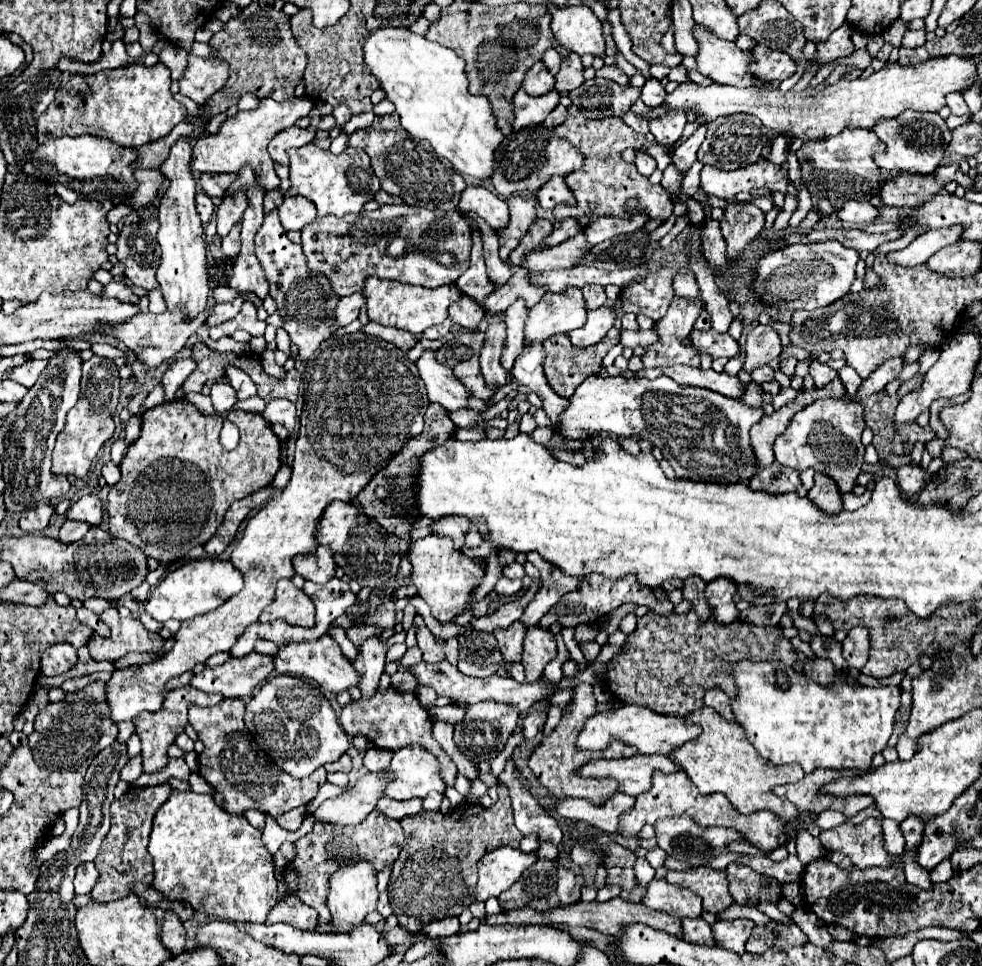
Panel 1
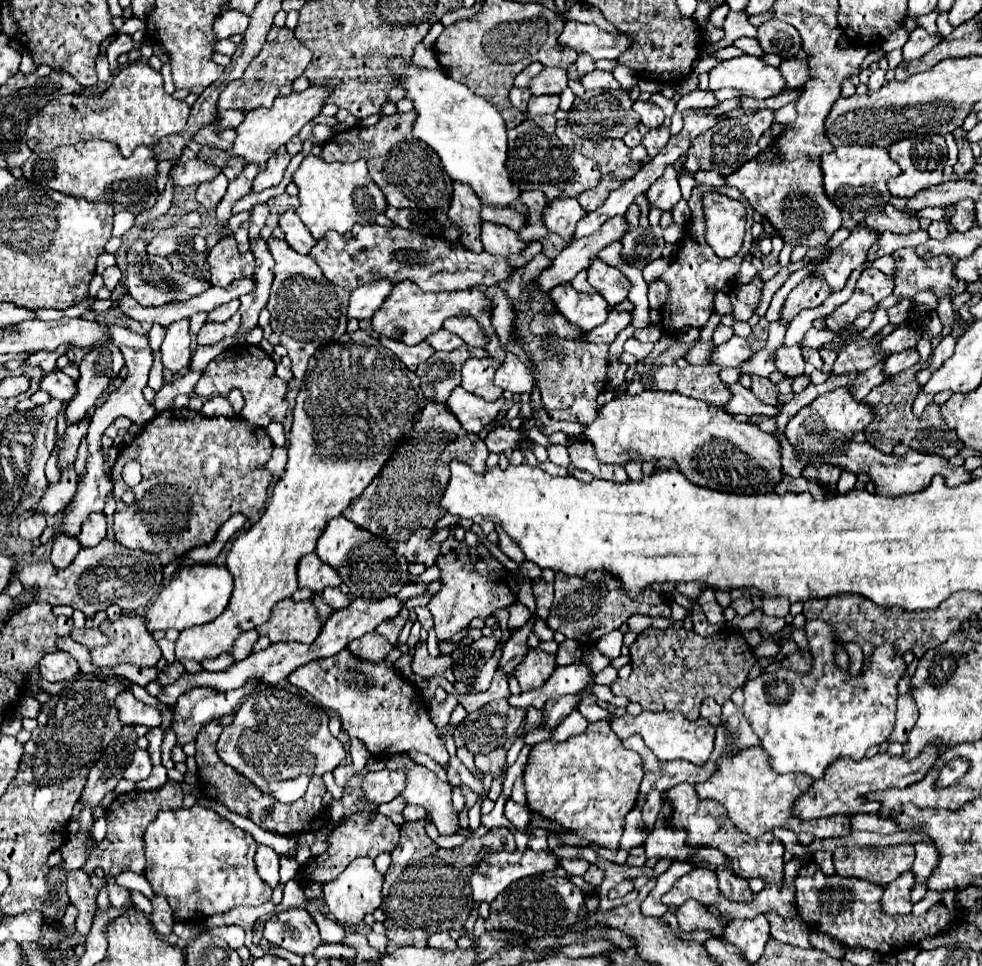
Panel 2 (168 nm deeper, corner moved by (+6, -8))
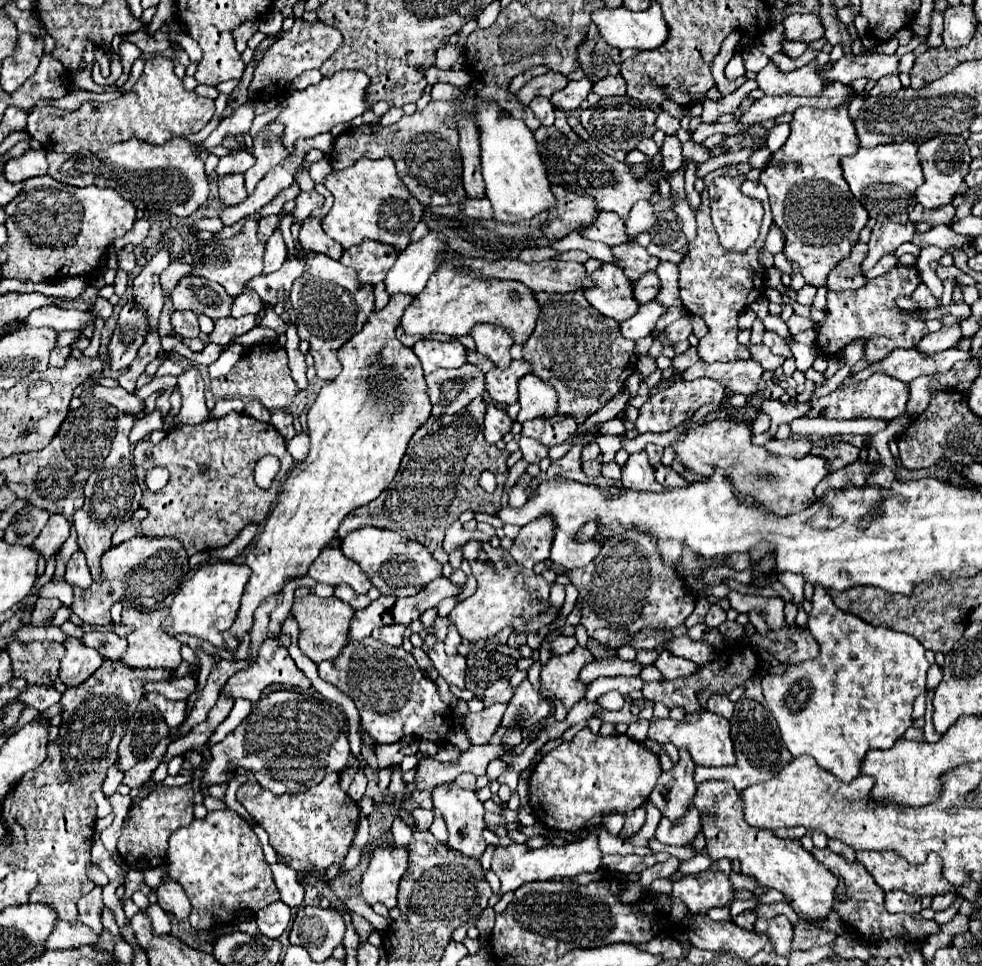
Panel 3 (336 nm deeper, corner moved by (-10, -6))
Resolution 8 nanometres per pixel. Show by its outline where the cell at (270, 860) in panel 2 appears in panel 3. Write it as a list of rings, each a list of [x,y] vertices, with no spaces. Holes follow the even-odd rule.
[[[274,863],[272,875],[280,891],[280,899],[290,907],[298,907],[304,899],[304,887],[298,883],[296,871],[292,871],[292,867],[284,867],[284,863]]]

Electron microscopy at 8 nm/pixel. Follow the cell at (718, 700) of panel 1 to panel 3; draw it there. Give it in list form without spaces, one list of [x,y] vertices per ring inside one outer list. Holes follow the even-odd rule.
[[[712,695],[708,699],[708,703],[706,703],[706,709],[716,713],[716,715],[722,715],[722,717],[730,719],[732,713],[734,713],[734,703],[728,697],[724,697],[724,695]]]

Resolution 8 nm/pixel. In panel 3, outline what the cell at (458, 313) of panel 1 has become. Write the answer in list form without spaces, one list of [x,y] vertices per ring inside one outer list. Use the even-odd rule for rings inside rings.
[[[480,323],[480,325],[472,327],[470,335],[476,343],[476,349],[482,355],[490,357],[496,367],[506,369],[510,365],[512,357],[508,351],[512,347],[512,337],[502,327],[496,327],[490,323]]]

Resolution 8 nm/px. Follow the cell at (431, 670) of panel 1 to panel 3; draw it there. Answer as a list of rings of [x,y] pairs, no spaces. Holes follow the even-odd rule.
[[[598,657],[592,663],[584,665],[584,669],[580,671],[580,681],[588,685],[598,677],[636,677],[640,669],[642,667],[634,661],[622,661],[620,657]]]

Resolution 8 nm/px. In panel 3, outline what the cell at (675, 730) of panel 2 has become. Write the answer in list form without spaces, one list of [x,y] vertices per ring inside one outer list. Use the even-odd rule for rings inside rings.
[[[710,711],[686,715],[682,721],[652,719],[650,729],[648,729],[648,737],[658,743],[674,743],[676,747],[686,747],[696,765],[720,767],[720,765],[732,765],[736,761],[734,749],[732,749],[732,739],[730,739],[728,719],[724,719],[716,713],[710,713]]]

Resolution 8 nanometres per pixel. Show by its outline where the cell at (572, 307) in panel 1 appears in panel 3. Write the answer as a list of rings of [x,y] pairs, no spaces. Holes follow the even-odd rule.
[[[604,263],[600,269],[590,273],[590,279],[594,281],[594,287],[584,289],[584,297],[598,313],[620,323],[638,311],[630,281],[612,263]]]

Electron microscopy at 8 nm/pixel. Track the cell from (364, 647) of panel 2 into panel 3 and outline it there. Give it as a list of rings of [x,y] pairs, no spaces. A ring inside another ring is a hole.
[[[386,625],[386,627],[380,627],[380,629],[374,629],[372,631],[372,637],[386,643],[386,645],[392,645],[392,647],[402,647],[402,637],[404,637],[404,625]]]

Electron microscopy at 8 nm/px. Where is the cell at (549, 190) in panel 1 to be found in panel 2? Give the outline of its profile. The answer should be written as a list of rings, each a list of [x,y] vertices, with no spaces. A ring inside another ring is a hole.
[[[556,199],[548,203],[548,213],[544,215],[544,221],[548,229],[556,235],[560,235],[564,241],[570,241],[576,233],[576,223],[586,217],[586,209],[580,207],[578,199]]]

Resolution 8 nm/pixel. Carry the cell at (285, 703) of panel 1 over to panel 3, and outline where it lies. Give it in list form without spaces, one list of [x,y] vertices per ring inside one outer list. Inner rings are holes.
[[[274,691],[268,697],[254,703],[252,713],[242,721],[242,725],[236,727],[224,741],[212,747],[212,763],[206,767],[202,787],[212,783],[224,783],[232,777],[232,767],[244,767],[254,773],[256,781],[266,791],[272,791],[276,795],[308,791],[310,787],[318,785],[328,773],[340,773],[348,765],[350,747],[344,727],[346,719],[336,705],[296,691]]]

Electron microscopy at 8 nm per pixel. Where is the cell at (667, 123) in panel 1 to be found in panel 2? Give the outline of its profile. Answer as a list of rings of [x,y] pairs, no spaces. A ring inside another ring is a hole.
[[[662,125],[660,129],[648,131],[648,133],[642,137],[642,145],[644,145],[646,155],[648,155],[650,159],[654,159],[668,141],[670,141],[670,131],[668,131],[664,125]]]

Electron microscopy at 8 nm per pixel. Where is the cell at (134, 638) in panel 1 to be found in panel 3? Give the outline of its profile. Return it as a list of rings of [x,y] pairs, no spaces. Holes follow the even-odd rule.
[[[124,607],[122,611],[122,625],[130,625],[134,627],[132,633],[128,633],[128,649],[122,655],[122,663],[128,667],[164,667],[164,669],[176,669],[182,663],[180,657],[180,641],[170,637],[168,633],[162,631],[160,623],[162,619],[168,615],[168,609],[160,609],[160,611],[138,611],[134,607]]]

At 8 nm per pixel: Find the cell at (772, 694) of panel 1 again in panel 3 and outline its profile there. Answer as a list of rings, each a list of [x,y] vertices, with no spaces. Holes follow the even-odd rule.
[[[816,587],[814,591],[808,629],[820,645],[820,655],[812,661],[790,665],[782,675],[764,677],[764,699],[780,725],[782,741],[794,757],[810,755],[822,769],[850,783],[856,779],[868,749],[890,749],[894,741],[912,727],[912,705],[914,699],[926,691],[926,671],[930,665],[918,639],[908,633],[872,627],[860,617],[840,611],[824,587]]]

